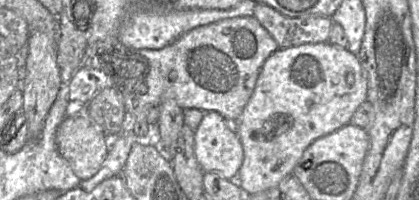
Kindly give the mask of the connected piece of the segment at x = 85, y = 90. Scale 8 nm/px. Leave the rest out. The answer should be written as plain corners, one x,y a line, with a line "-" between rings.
81,67
69,83
69,102
87,104
102,86
114,86
114,84
105,73
94,68

